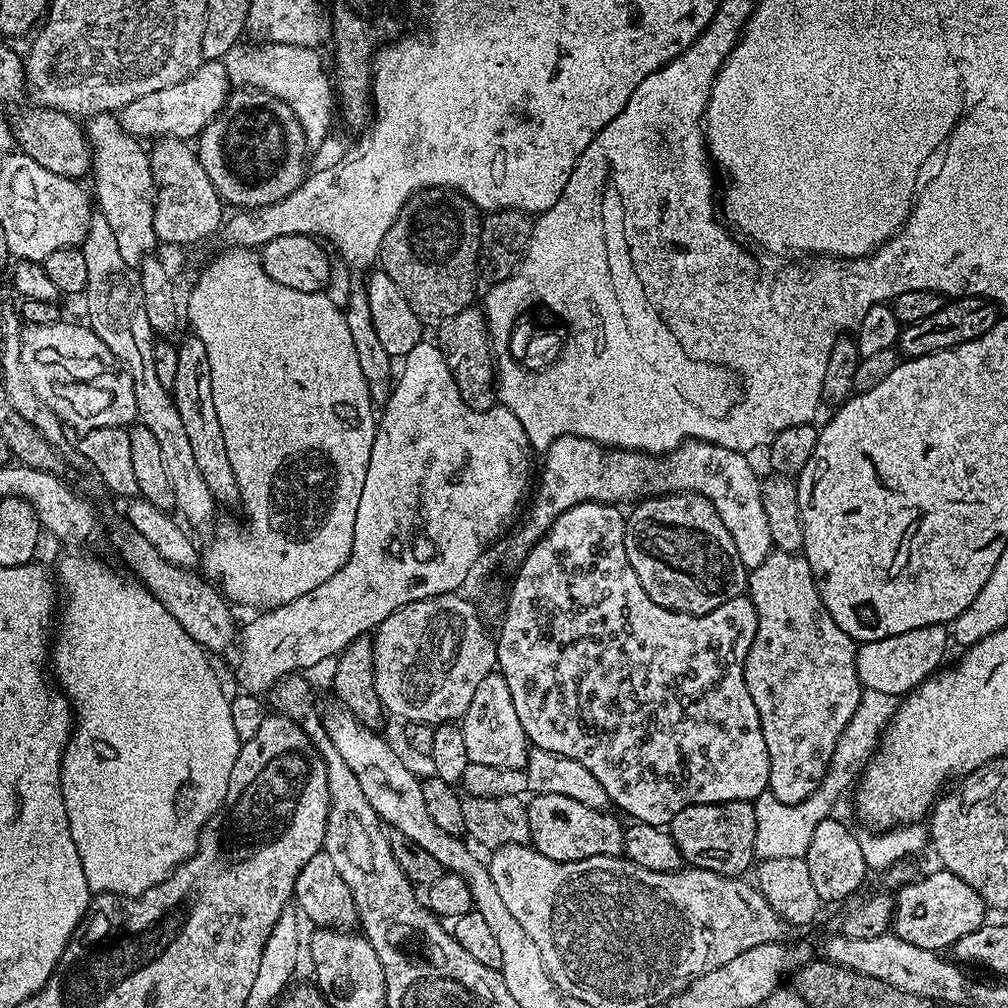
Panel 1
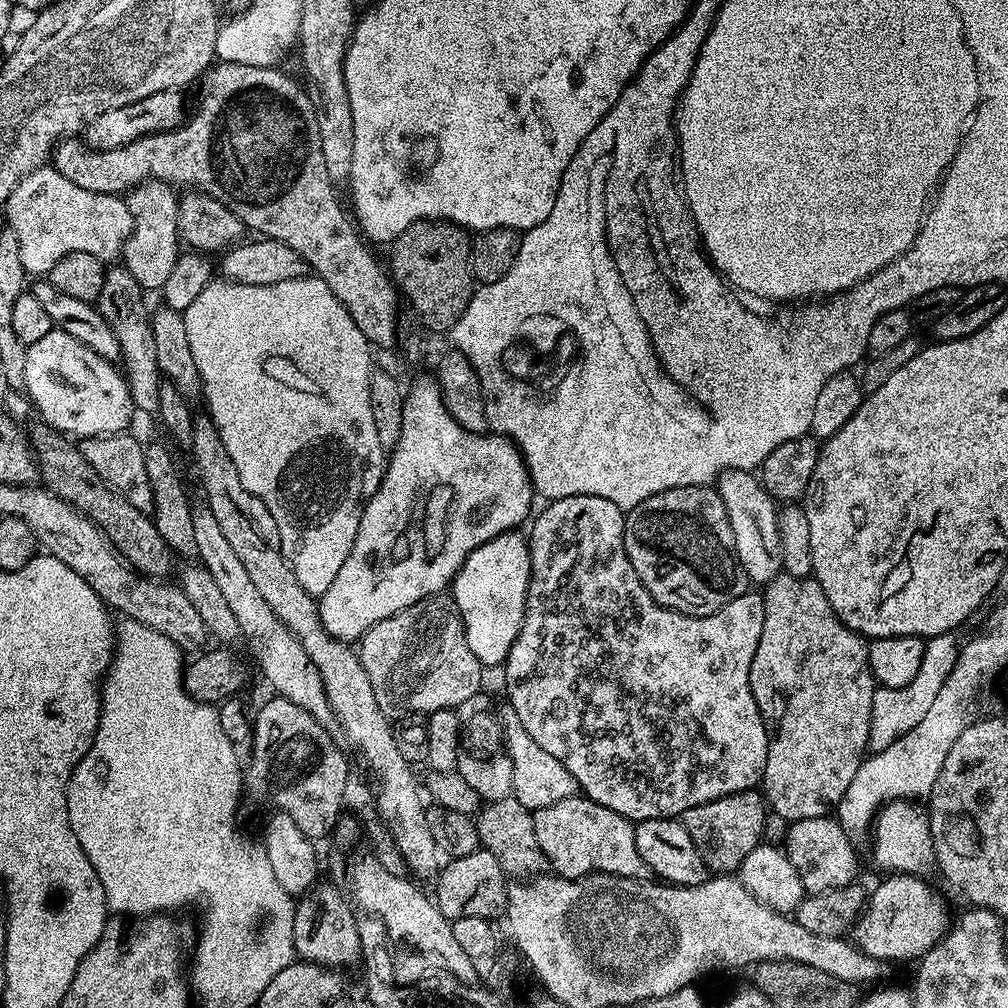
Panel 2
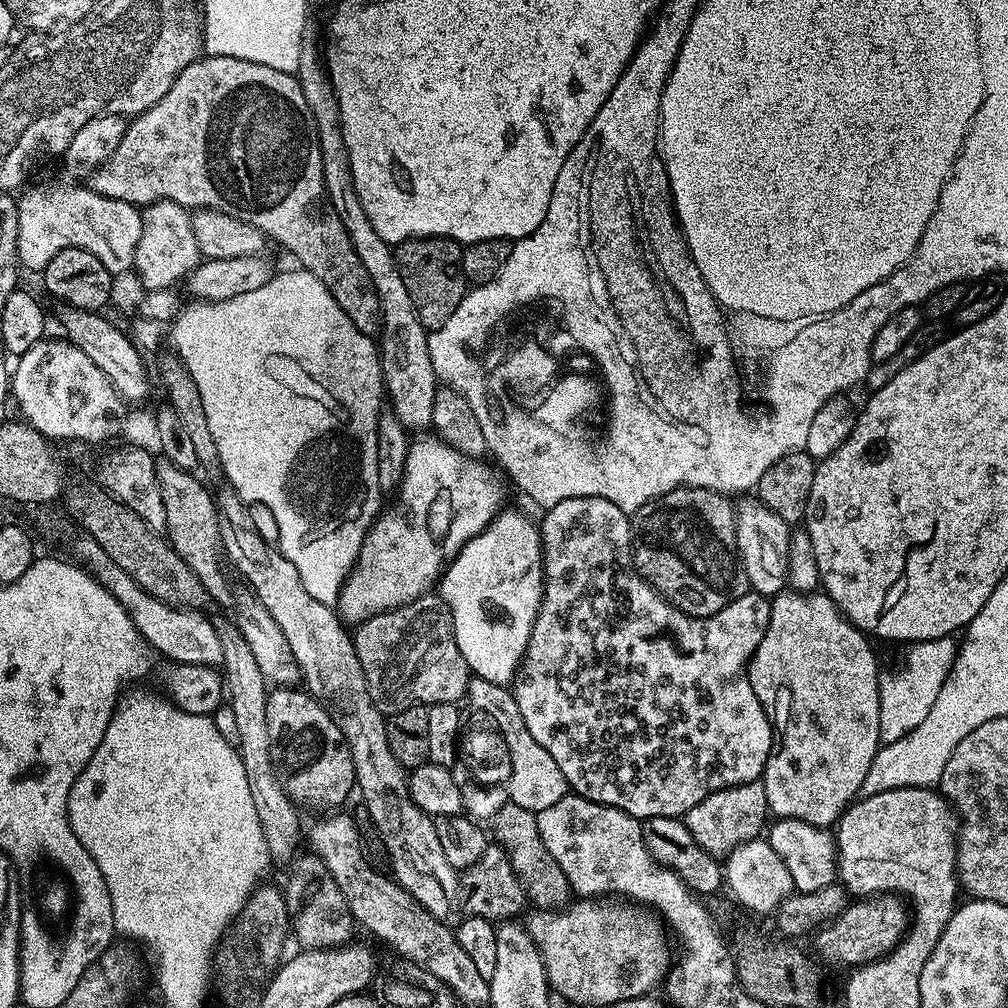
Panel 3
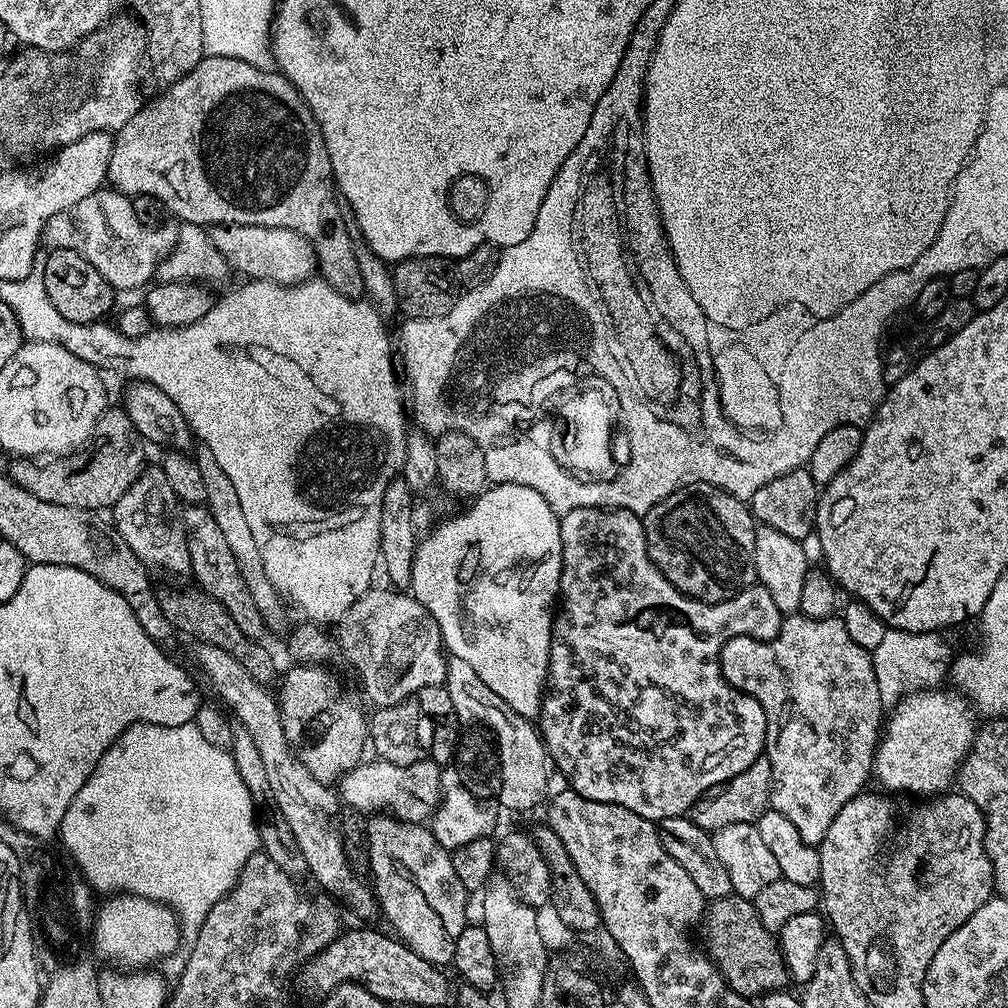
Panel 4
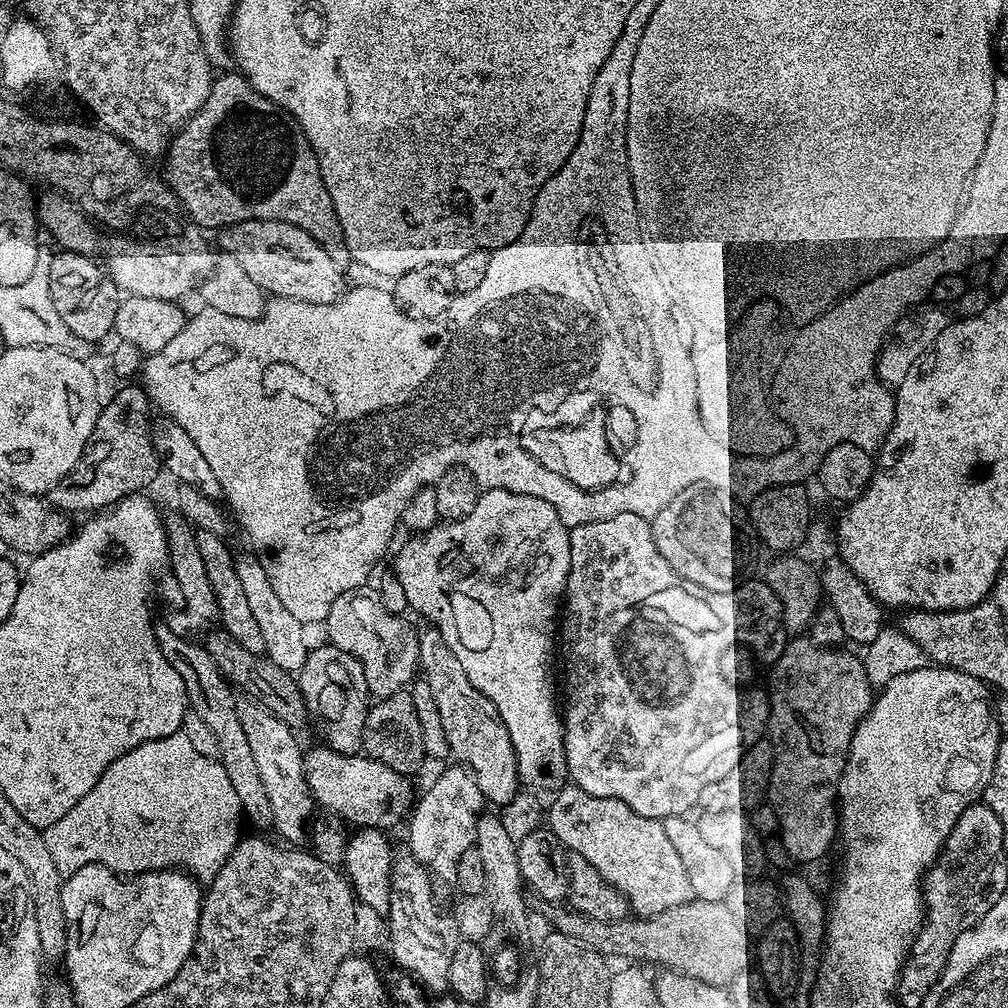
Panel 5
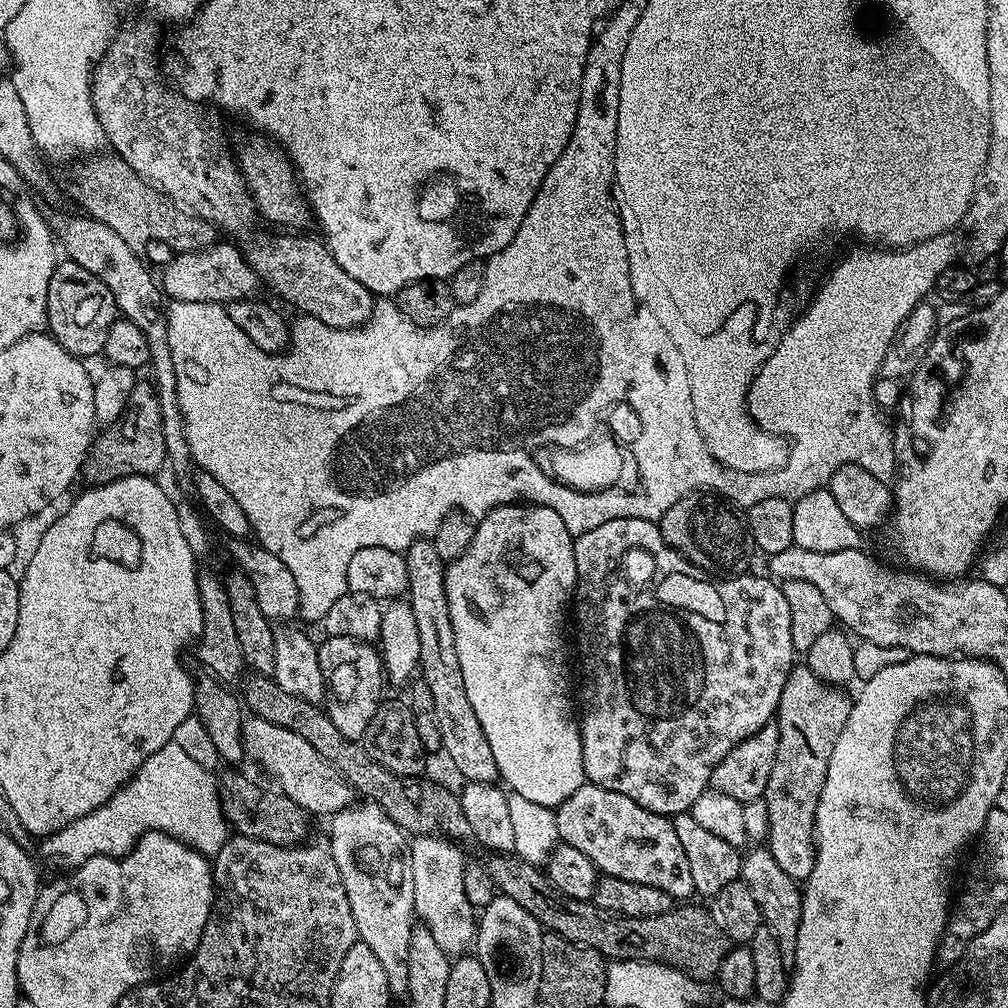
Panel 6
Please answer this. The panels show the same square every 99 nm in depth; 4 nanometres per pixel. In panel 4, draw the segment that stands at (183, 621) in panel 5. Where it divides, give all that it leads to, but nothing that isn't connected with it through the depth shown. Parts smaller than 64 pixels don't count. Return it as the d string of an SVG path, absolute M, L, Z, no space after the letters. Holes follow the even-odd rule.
M145 467L144 473L137 478L134 486L118 498L118 502L110 510L111 523L116 533L138 554L138 558L149 569L161 568L172 576L187 577L192 571L190 562L190 546L186 546L184 521L178 515L178 501L174 490L170 490L170 482L166 479L163 467Z

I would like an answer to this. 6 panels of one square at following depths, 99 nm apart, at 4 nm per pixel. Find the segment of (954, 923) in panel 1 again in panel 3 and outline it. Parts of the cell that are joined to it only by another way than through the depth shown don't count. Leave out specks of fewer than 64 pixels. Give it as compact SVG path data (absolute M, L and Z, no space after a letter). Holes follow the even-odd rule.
M899 897L862 898L852 903L849 903L839 916L815 929L817 952L815 955L817 957L820 955L828 964L859 966L869 960L878 960L900 943L900 938L910 923L905 903Z

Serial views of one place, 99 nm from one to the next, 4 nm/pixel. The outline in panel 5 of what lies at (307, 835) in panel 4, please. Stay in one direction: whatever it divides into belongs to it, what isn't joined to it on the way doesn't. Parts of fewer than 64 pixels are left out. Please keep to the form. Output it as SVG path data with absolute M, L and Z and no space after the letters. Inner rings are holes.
M251 698L237 699L236 709L238 718L242 718L242 731L250 741L250 750L254 754L255 764L258 765L258 774L266 785L266 795L270 797L271 827L274 826L280 831L281 841L292 846L303 845L313 819L314 801L304 773L305 753L300 752L300 744L296 741L297 733Z

